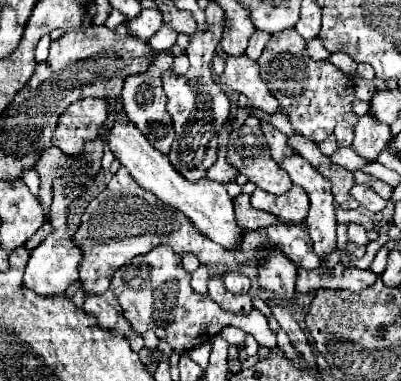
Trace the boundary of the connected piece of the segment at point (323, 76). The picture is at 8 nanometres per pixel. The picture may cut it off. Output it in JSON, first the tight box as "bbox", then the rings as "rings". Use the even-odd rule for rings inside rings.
{"bbox":[256,30,354,144],"rings":[[[282,30],[270,38],[262,56],[256,60],[260,64],[260,76],[272,96],[280,102],[280,112],[290,118],[294,130],[312,142],[320,144],[328,138],[338,122],[354,118],[352,102],[354,102],[354,80],[346,76],[340,68],[330,64],[328,60],[314,62],[306,54],[306,40],[290,30]]]}

